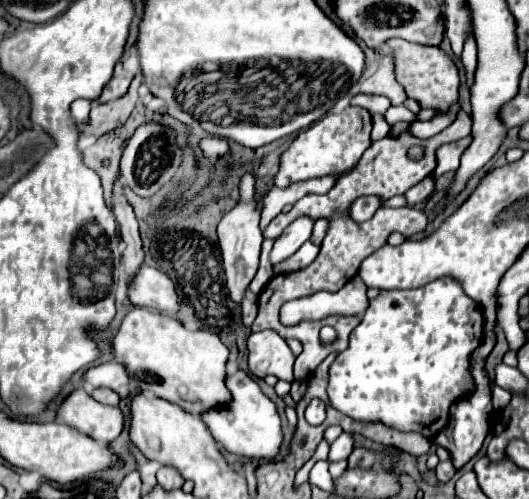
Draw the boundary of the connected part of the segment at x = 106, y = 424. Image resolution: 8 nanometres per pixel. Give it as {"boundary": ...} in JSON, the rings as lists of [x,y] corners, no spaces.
{"boundary":[[[85,390],[71,392],[59,408],[59,418],[101,442],[113,442],[125,428],[125,414],[119,406],[97,402]]]}

